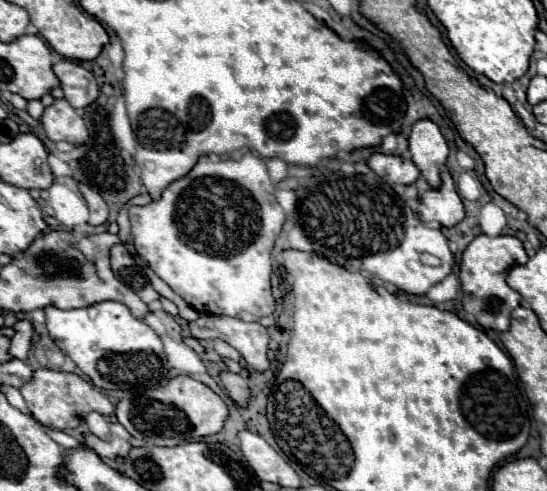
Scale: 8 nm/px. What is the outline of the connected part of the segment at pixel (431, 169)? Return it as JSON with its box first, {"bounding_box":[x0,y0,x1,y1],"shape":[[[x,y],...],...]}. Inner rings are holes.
{"bounding_box":[410,119,448,189],"shape":[[[420,119],[412,125],[410,133],[410,153],[412,161],[418,165],[426,181],[438,189],[440,187],[440,167],[448,157],[448,143],[440,133],[438,125],[430,119]]]}

